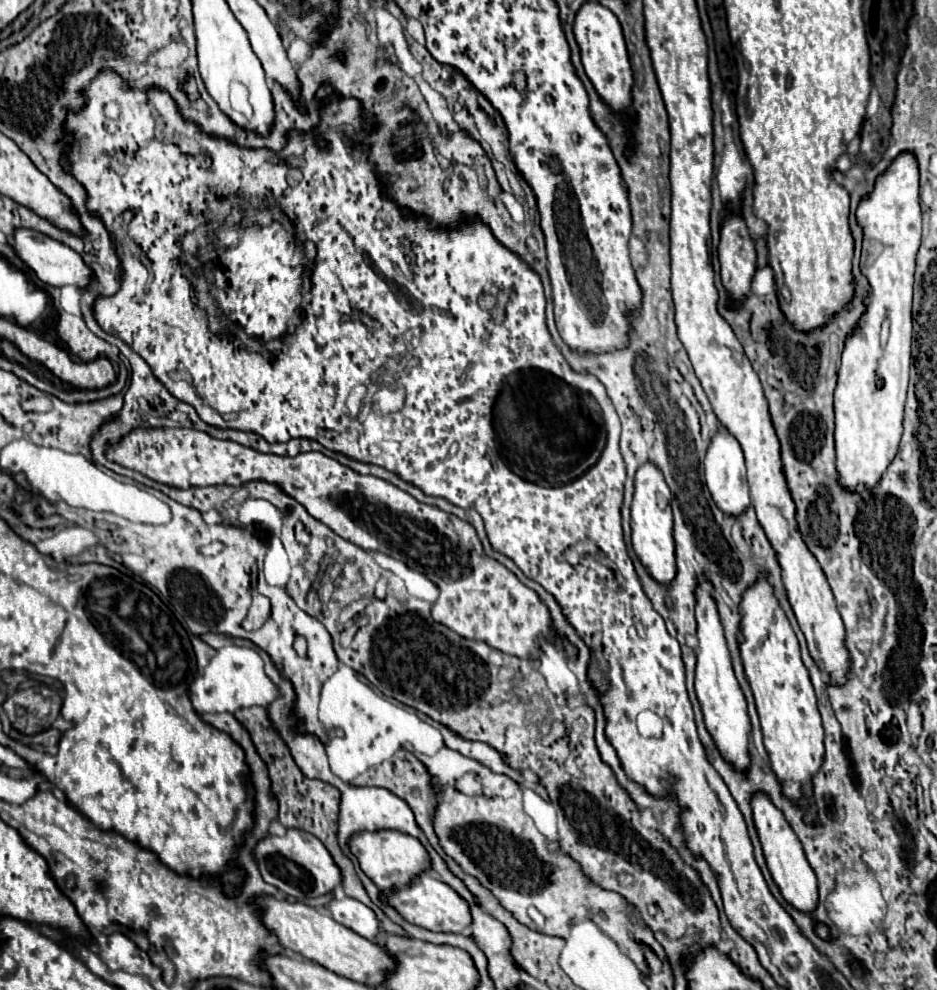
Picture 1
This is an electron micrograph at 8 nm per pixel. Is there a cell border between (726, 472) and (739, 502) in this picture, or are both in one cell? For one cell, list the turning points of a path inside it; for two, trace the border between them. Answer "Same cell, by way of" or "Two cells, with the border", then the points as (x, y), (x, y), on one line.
Same cell, by way of (730, 485)

